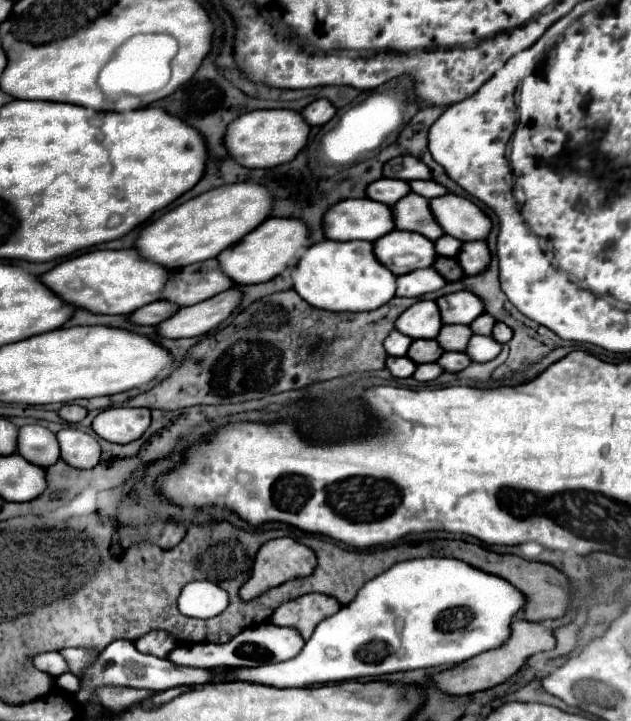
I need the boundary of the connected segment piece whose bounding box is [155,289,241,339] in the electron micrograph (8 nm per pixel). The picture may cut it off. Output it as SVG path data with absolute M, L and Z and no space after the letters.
M229 289L211 299L205 299L191 307L181 307L167 321L161 321L155 331L165 339L181 339L181 337L197 337L211 329L215 329L223 319L231 315L231 311L239 305L239 291Z

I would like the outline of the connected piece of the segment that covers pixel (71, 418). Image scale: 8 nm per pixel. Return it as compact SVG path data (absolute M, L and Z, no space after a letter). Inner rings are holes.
M63 405L59 409L59 417L69 421L69 423L79 423L85 415L87 415L87 411L83 407L79 407L79 405Z

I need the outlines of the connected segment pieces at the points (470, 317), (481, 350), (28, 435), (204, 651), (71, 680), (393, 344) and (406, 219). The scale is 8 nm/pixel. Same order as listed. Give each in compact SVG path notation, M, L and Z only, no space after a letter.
M471 291L447 293L437 299L437 305L441 309L443 323L447 325L453 325L453 323L471 325L471 321L475 321L475 317L479 317L485 311L483 301Z
M473 335L469 345L467 345L467 355L477 361L485 363L495 359L501 353L501 343L497 343L493 337L483 337L483 335Z
M25 425L19 429L19 449L27 461L49 467L59 459L57 437L41 425Z
M261 623L255 625L251 629L245 629L243 633L239 633L237 637L233 637L231 641L223 643L223 645L187 645L187 647L179 647L175 649L175 653L171 653L169 661L179 663L179 665L187 665L187 667L205 667L205 669L215 669L215 667L259 667L259 665L267 665L267 663L279 663L279 661L287 661L291 657L295 657L301 649L303 649L305 641L299 637L299 633L295 633L295 629L287 629L287 627L275 627L271 623Z
M63 673L57 677L57 685L67 692L75 693L80 689L81 681L71 673Z
M395 329L395 331L391 331L389 337L385 339L385 351L387 351L389 355L401 357L401 355L407 353L411 341L413 341L411 337L407 337L407 335L403 335L403 333L399 333L399 331Z
M407 193L405 197L401 197L391 211L393 211L395 229L415 231L431 241L443 235L443 229L439 227L429 209L429 201L417 193Z

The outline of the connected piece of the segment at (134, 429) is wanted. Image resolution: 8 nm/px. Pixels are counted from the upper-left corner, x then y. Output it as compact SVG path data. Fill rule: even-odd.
M105 409L93 419L93 431L111 443L131 443L147 431L149 423L149 409Z

